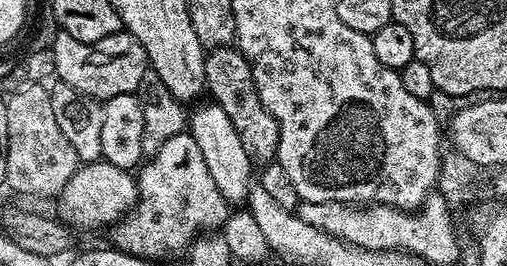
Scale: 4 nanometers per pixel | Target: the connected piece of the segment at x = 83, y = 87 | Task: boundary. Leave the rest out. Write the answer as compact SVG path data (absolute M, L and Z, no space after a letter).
M63 31L57 32L51 51L54 57L55 76L76 92L95 98L103 103L114 99L114 95L136 93L143 83L143 76L150 72L148 56L131 33L119 31L109 39L93 44L79 42L74 36Z

